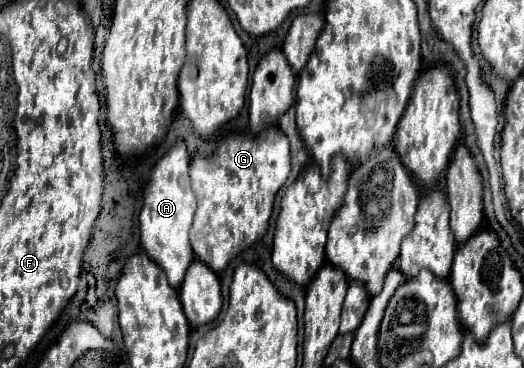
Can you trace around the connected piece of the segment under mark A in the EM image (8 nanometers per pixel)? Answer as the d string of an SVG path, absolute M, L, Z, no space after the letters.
M183 141L175 143L175 147L169 149L169 153L157 161L151 171L151 179L145 187L145 201L139 215L141 245L147 255L165 271L169 283L175 289L181 287L185 271L195 259L193 249L189 245L189 229L197 209L197 199L189 183L189 161L191 155L187 153Z

